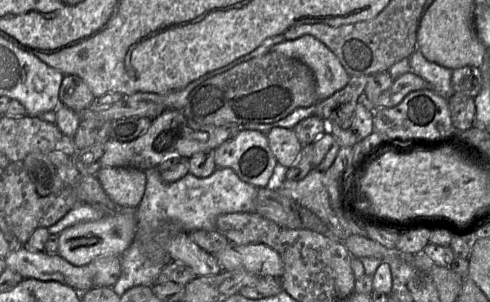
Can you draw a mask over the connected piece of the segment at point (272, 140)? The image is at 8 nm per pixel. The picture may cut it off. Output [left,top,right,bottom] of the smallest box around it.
[266,127,303,171]

